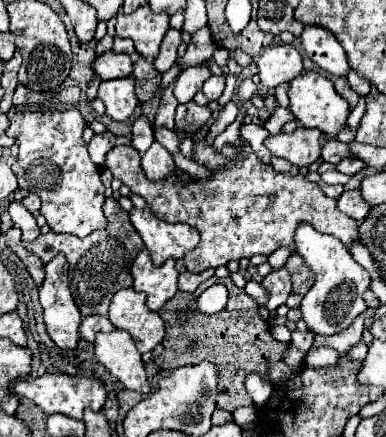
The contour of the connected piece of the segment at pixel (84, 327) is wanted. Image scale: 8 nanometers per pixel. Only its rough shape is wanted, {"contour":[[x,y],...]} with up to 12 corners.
{"contour":[[88,316],[80,324],[80,336],[94,342],[98,332],[112,332],[106,316]]}

